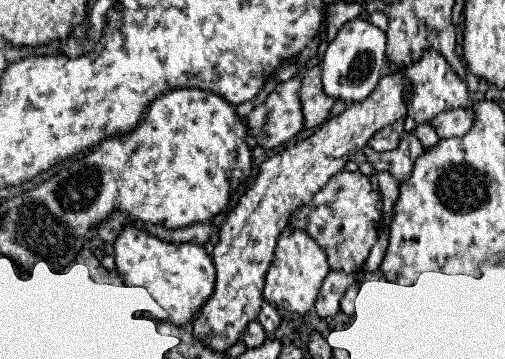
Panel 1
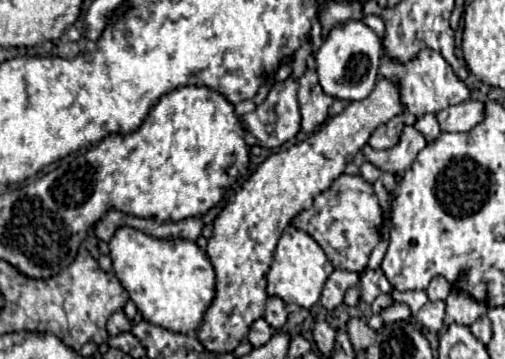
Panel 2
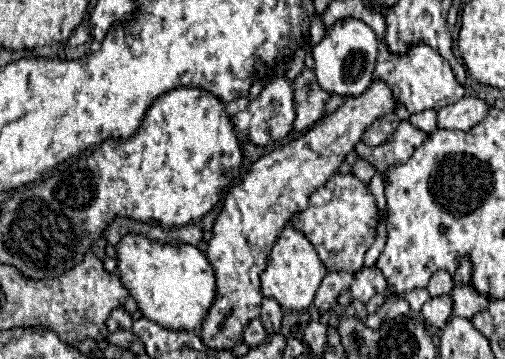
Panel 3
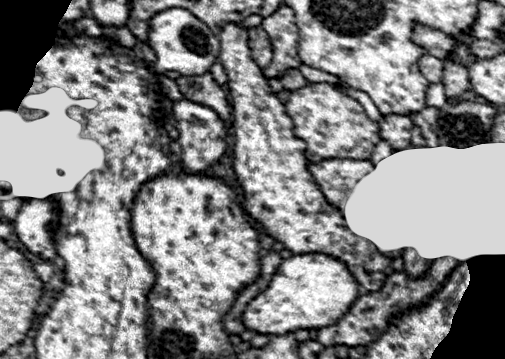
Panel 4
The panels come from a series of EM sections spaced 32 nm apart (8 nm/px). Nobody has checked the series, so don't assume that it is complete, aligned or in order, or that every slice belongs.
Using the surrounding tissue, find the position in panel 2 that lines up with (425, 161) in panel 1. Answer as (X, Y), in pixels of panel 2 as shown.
(427, 159)

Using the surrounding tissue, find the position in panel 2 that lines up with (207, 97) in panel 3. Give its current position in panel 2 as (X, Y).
(213, 98)

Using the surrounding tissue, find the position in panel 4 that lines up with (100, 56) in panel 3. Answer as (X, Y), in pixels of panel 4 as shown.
(69, 262)

